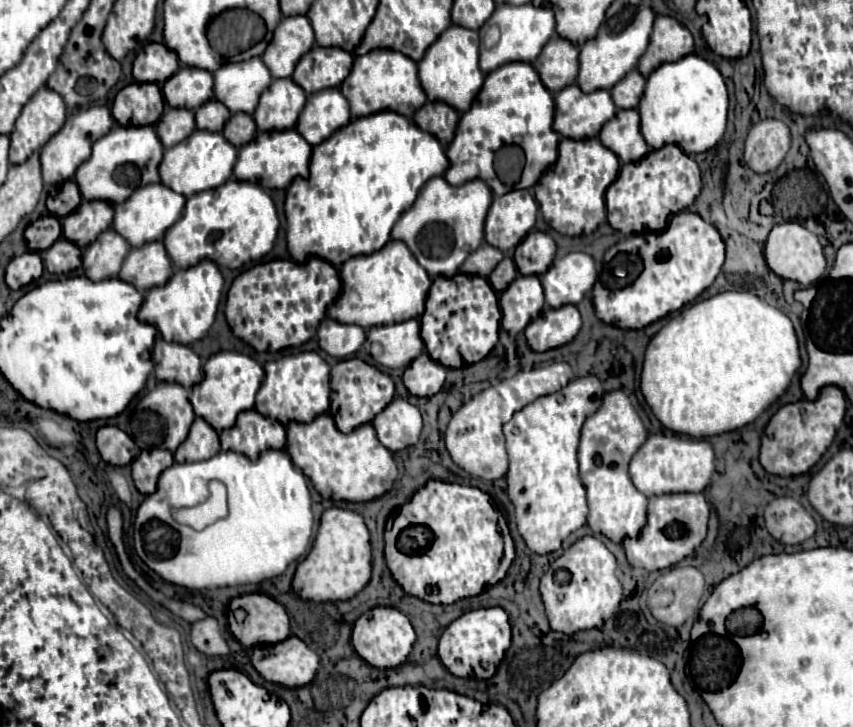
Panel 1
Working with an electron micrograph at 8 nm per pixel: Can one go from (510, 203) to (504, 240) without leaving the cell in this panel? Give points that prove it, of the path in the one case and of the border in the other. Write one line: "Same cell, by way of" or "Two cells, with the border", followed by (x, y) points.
Same cell, by way of (508, 222)

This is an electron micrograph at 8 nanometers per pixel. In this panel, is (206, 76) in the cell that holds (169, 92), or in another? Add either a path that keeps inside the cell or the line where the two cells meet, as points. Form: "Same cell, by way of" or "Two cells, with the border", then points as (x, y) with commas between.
Same cell, by way of (206, 89)

